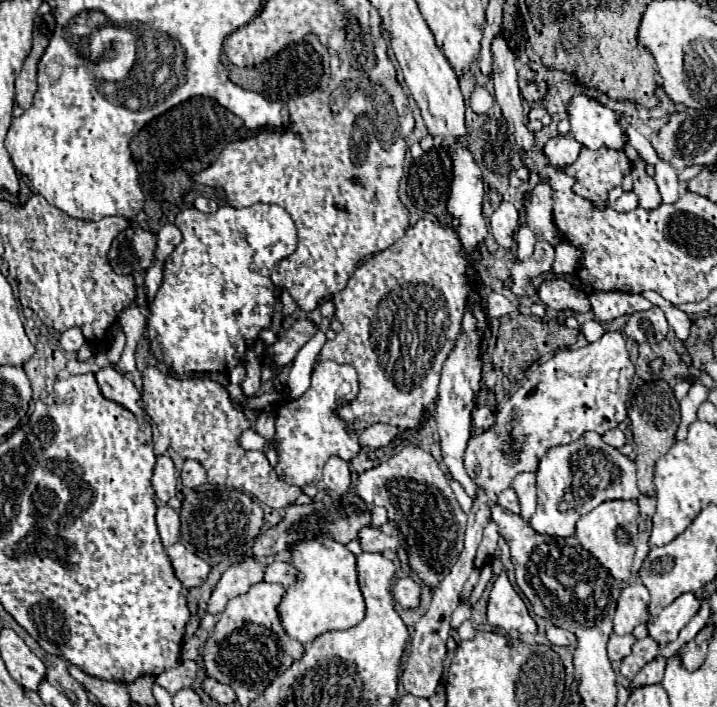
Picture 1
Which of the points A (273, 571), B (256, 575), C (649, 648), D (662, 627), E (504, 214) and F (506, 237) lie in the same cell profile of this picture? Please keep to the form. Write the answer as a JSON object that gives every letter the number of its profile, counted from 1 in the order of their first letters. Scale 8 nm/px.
{"A":1,"B":2,"C":3,"D":4,"E":5,"F":5}

